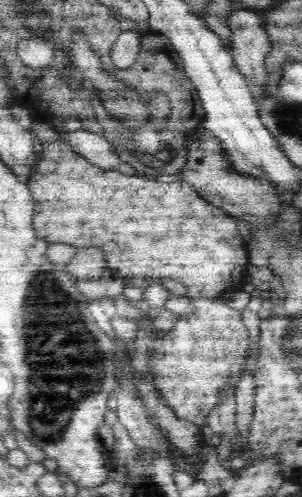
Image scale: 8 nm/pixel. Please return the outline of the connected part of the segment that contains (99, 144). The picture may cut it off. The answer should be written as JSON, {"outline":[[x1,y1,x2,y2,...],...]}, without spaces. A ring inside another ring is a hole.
{"outline":[[83,129,69,132,65,135,65,140,74,152,100,169,117,169,121,163,106,137,99,133,86,132]]}

